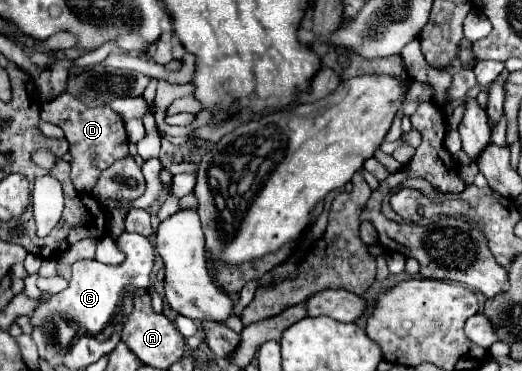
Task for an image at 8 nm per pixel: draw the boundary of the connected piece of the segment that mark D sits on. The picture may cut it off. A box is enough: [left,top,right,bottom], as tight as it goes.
[41,93,129,192]

